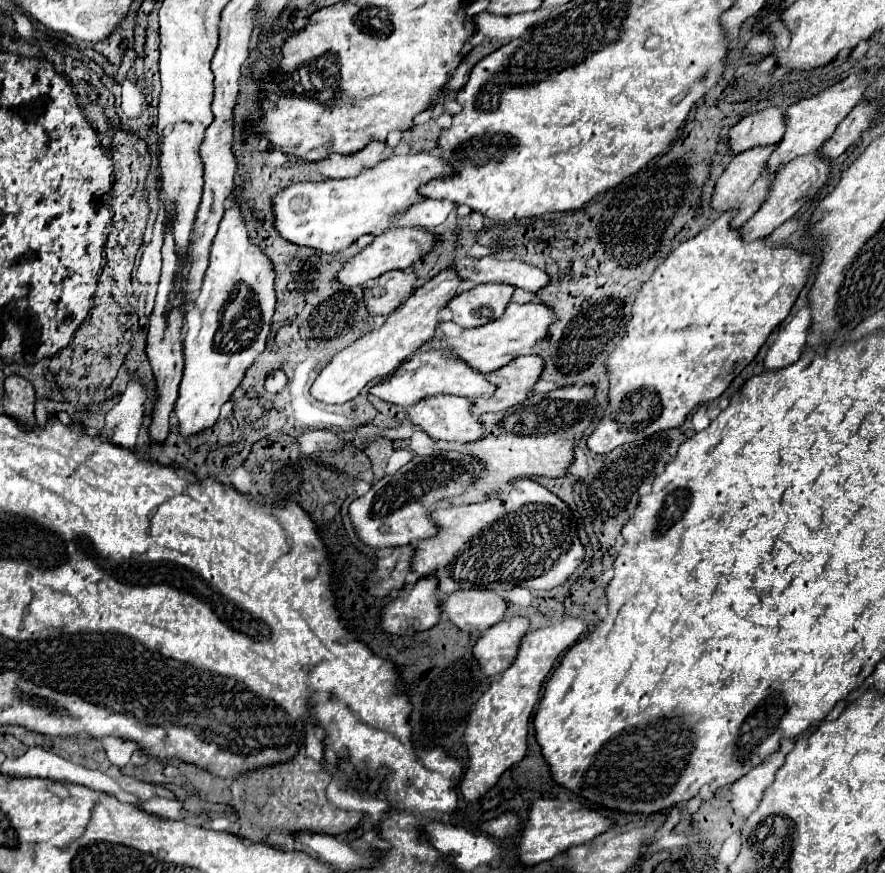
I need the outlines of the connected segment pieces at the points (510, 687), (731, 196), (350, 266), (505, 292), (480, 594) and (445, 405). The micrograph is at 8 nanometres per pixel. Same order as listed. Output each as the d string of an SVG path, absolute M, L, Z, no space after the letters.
M564 618L548 628L528 632L528 636L524 636L518 646L518 654L512 666L506 668L474 704L474 710L466 716L464 728L468 768L460 782L460 792L466 802L480 800L512 764L518 764L524 758L528 724L532 710L540 700L540 688L556 658L566 652L584 630L586 622L582 618Z
M768 146L768 148L754 148L748 152L738 154L722 172L722 176L716 180L714 186L714 194L710 200L710 208L714 212L728 212L728 210L736 210L734 218L730 220L732 228L740 228L754 212L756 208L760 208L760 204L764 202L764 196L768 194L770 182L772 178L768 176L766 168L764 168L764 160L768 160L768 156L772 154L772 148L776 146Z
M406 226L406 228L390 228L390 230L384 230L380 236L376 236L372 240L372 244L368 244L362 252L358 252L354 258L350 258L344 268L338 270L338 274L334 276L336 282L342 282L346 286L360 286L372 278L378 278L380 274L384 272L390 272L390 270L404 270L404 268L410 268L416 260L420 260L430 248L434 246L434 236L428 234L426 230L422 228L412 228L412 226Z
M480 284L454 296L446 308L452 310L454 324L462 328L476 328L496 320L496 316L502 316L512 294L514 288L506 284Z
M458 590L440 600L440 610L456 628L484 632L506 618L508 606L490 590Z
M428 396L422 398L420 402L412 404L406 408L408 420L412 424L416 424L418 428L422 428L432 440L446 440L446 442L472 442L480 438L480 432L484 432L484 428L480 428L480 420L476 416L470 414L470 400L464 400L460 396Z

